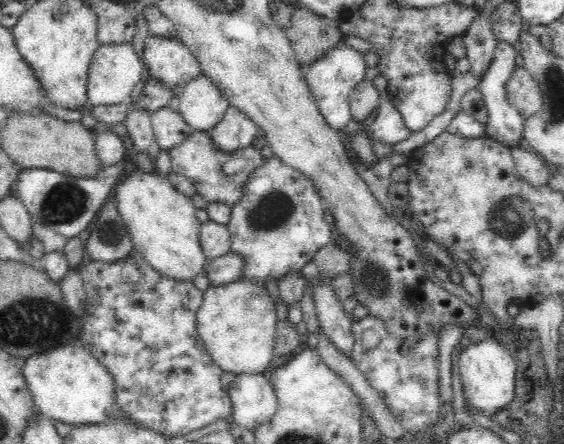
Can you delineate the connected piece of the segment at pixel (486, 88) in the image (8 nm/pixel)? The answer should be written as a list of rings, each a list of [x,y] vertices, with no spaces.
[[[498,41],[492,61],[477,83],[477,89],[482,94],[484,104],[488,111],[489,120],[485,124],[487,126],[485,133],[489,137],[492,137],[492,139],[508,145],[508,147],[522,146],[524,144],[522,139],[523,119],[517,110],[509,105],[506,94],[506,83],[510,81],[510,77],[512,77],[513,71],[517,67],[514,62],[516,57],[517,54],[514,51],[513,45]]]

